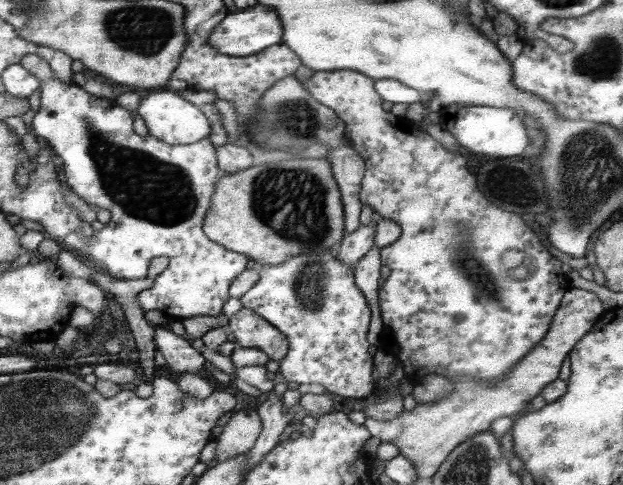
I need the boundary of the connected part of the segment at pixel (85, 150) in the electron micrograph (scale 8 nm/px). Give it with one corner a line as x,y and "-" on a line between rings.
28,54
21,61
21,64
28,69
28,73
35,75
39,80
41,105
32,121
32,130
36,132
37,138
47,142
50,147
52,147
52,150
56,152
56,155
62,160
65,175
67,176
66,179
68,180
68,186
72,188
72,192
96,209
108,209
112,215
112,221
105,224
104,228
101,230
94,232
88,241
86,241
79,233
72,232
71,234
66,235
64,245
70,247
72,253
76,253
78,256
83,257
90,263
105,266
108,270
108,275
112,276
116,280
146,279
148,265
151,260
160,257
167,257
169,261
168,267
156,276
152,287
138,293
137,300
140,304
140,309
143,312
164,310
170,316
180,320
201,315
219,316
222,313
222,306
230,298
228,295
228,289
230,289
232,281
234,281
234,279
236,279
236,277
246,269
246,265
248,265
248,257
244,257
244,255
241,255
239,252
228,251
228,249
222,247
222,245
214,243
211,239
208,239
208,235
203,230
204,222
206,221
207,214
212,206
216,184
218,184
218,180
220,180
222,175
218,166
218,151
215,149
214,145
210,143
210,139
206,138
198,143
192,143
192,145
172,147
172,145
166,144
162,140
156,140
152,135
146,137
140,136
135,133
134,112
128,112
126,109
118,107
118,104
114,105
114,101
110,101
110,109
108,109
108,101
106,101
106,98
98,99
98,97
94,97
94,95
88,93
88,91
84,91
82,86
78,87
78,85
68,85
68,83
64,83
62,80
57,80
55,78
55,71
52,69
51,65
39,55

